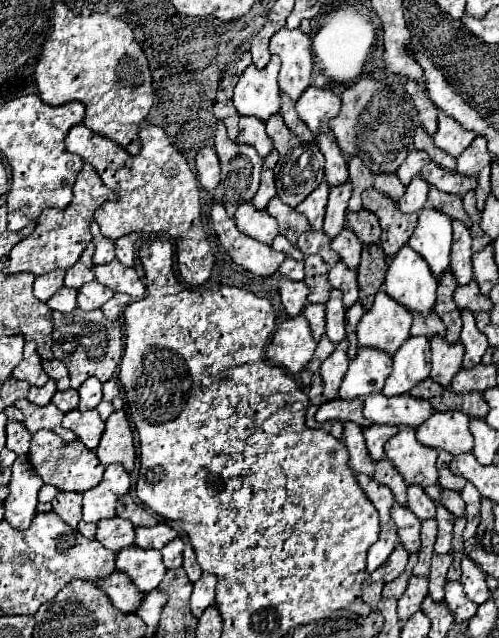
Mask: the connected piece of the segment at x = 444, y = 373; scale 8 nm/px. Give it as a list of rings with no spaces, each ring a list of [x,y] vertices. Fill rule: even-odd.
[[[434,335],[430,339],[430,345],[432,345],[430,377],[446,387],[446,385],[450,385],[452,375],[456,375],[456,371],[462,367],[464,345],[462,343],[448,343],[440,335]]]

